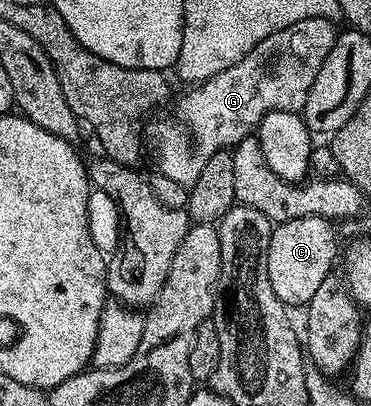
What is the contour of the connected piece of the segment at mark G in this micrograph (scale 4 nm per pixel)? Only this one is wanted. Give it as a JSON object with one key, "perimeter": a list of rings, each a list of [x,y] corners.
{"perimeter":[[[328,19],[299,21],[279,33],[271,33],[243,61],[231,65],[205,83],[188,88],[189,92],[177,103],[177,119],[189,130],[193,143],[185,131],[169,123],[153,127],[153,151],[157,154],[156,170],[179,185],[192,188],[203,172],[205,162],[216,151],[236,147],[239,141],[250,138],[269,111],[304,112],[307,93],[315,81],[315,73],[323,65],[331,45],[337,40],[338,28]]]}

